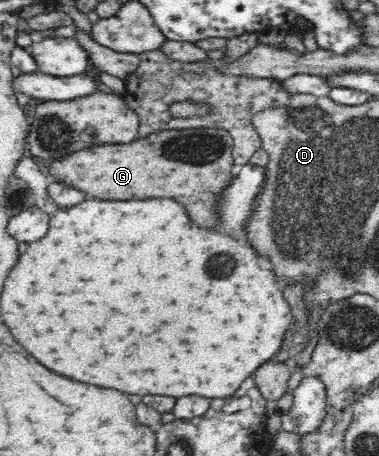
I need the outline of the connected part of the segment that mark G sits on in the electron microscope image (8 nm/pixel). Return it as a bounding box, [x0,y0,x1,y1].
[51,128,237,227]

